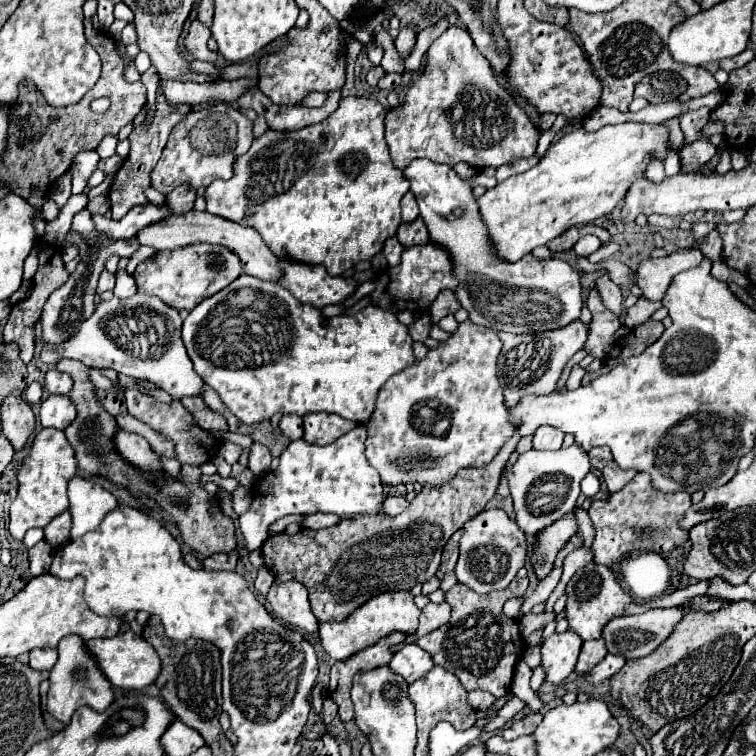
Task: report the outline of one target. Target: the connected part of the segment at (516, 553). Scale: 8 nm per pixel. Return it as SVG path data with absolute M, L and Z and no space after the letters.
M483 510L463 526L459 542L457 582L475 590L475 586L509 586L517 570L525 564L527 542L521 528L503 510Z

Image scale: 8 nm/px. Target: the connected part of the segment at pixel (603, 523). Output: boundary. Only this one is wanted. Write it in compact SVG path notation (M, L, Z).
M639 472L621 492L611 494L607 502L595 500L589 508L589 516L595 526L595 562L611 566L631 552L671 552L675 546L687 542L689 532L679 528L679 518L691 506L687 492L661 492L651 484L651 476Z

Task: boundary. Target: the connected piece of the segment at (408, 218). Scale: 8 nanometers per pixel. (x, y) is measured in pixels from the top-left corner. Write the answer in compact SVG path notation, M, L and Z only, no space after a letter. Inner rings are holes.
M407 192L401 200L401 220L403 222L413 222L419 218L419 212L417 212L417 200L411 192Z

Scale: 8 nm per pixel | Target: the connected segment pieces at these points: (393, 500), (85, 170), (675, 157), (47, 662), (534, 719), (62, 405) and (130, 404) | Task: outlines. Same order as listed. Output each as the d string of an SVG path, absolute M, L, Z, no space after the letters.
M387 496L383 502L383 514L385 516L397 516L401 514L405 508L409 506L409 502L403 496Z
M85 150L79 152L71 164L71 174L73 174L73 194L81 194L85 192L87 186L87 178L93 174L93 170L97 168L99 162L99 154L95 150Z
M673 150L667 152L664 161L664 171L666 177L672 177L675 174L682 172L679 153Z
M35 648L29 652L29 666L35 670L51 670L57 662L57 652L51 648Z
M527 714L527 716L523 716L521 720L517 720L517 722L513 722L511 726L507 726L505 730L503 730L503 738L509 742L509 740L515 740L515 738L519 738L519 736L527 736L527 734L531 734L535 728L537 728L537 724L543 720L543 714Z
M49 396L41 402L39 422L43 428L65 430L75 420L75 416L77 412L69 396Z
M125 388L125 404L127 410L139 418L141 422L149 424L155 432L171 438L175 442L175 452L177 452L177 460L181 464L203 464L203 462L211 462L213 456L219 452L223 440L203 428L197 426L197 422L193 420L191 412L181 404L181 400L173 400L169 404L155 400L153 396L147 396L135 388Z

